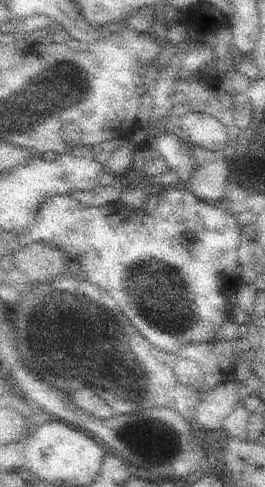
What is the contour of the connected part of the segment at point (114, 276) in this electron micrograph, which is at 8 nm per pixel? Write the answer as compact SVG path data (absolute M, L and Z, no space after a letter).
M172 184L160 193L156 211L148 214L143 209L126 207L120 199L91 207L66 194L56 195L42 203L39 218L18 240L20 248L30 243L44 243L62 249L71 262L79 264L86 278L112 295L130 323L152 345L166 353L180 353L187 345L217 344L221 339L219 334L231 319L242 283L237 257L242 230L238 218L228 210L200 199L189 187Z

